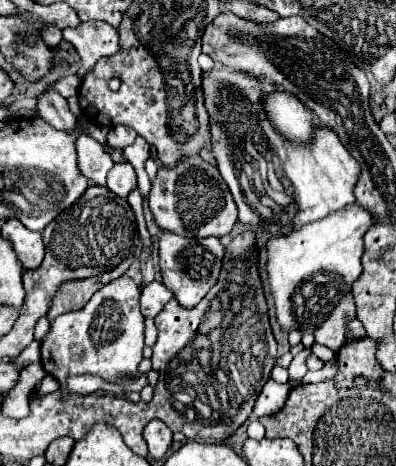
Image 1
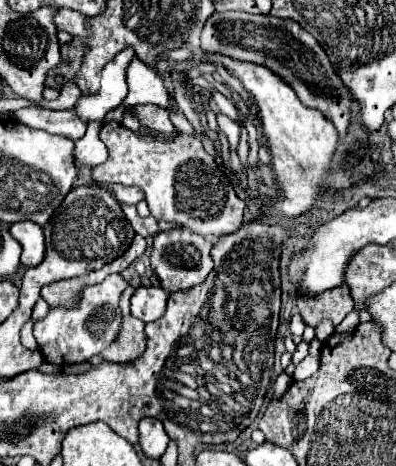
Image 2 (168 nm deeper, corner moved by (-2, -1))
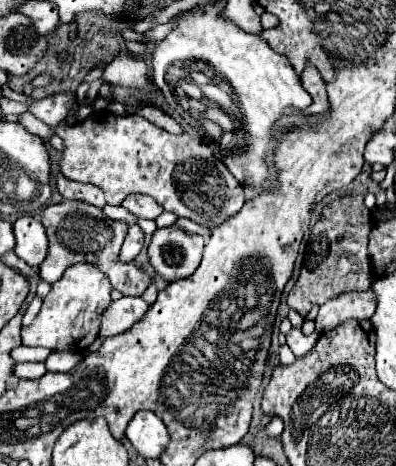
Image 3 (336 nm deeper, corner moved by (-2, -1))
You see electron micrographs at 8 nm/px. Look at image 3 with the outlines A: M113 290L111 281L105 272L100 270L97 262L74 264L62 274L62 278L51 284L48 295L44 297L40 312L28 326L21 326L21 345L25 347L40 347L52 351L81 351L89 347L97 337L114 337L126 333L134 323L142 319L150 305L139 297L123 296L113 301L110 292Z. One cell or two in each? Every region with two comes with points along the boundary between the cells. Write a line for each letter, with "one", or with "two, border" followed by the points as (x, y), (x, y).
A: two, border (112, 300), (101, 312), (98, 336)

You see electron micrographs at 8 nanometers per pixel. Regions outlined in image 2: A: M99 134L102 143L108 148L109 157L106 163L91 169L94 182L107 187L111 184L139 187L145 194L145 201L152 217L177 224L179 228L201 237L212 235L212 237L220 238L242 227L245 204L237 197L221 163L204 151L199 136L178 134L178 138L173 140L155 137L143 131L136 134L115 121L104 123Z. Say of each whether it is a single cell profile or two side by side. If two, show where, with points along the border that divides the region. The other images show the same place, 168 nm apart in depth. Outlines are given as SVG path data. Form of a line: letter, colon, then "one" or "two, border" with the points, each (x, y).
A: one

